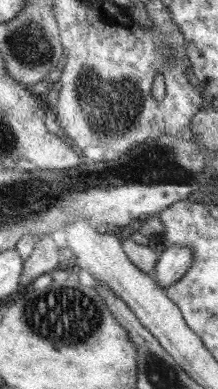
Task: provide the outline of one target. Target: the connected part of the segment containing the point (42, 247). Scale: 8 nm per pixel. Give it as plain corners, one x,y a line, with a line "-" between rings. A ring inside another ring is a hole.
45,235
43,239
36,240
35,249
27,260
18,282
17,293
22,292
32,285
34,279
41,274
47,274
51,270
57,269
57,266
64,263
60,257
61,251
58,250
57,244
53,241
51,235

